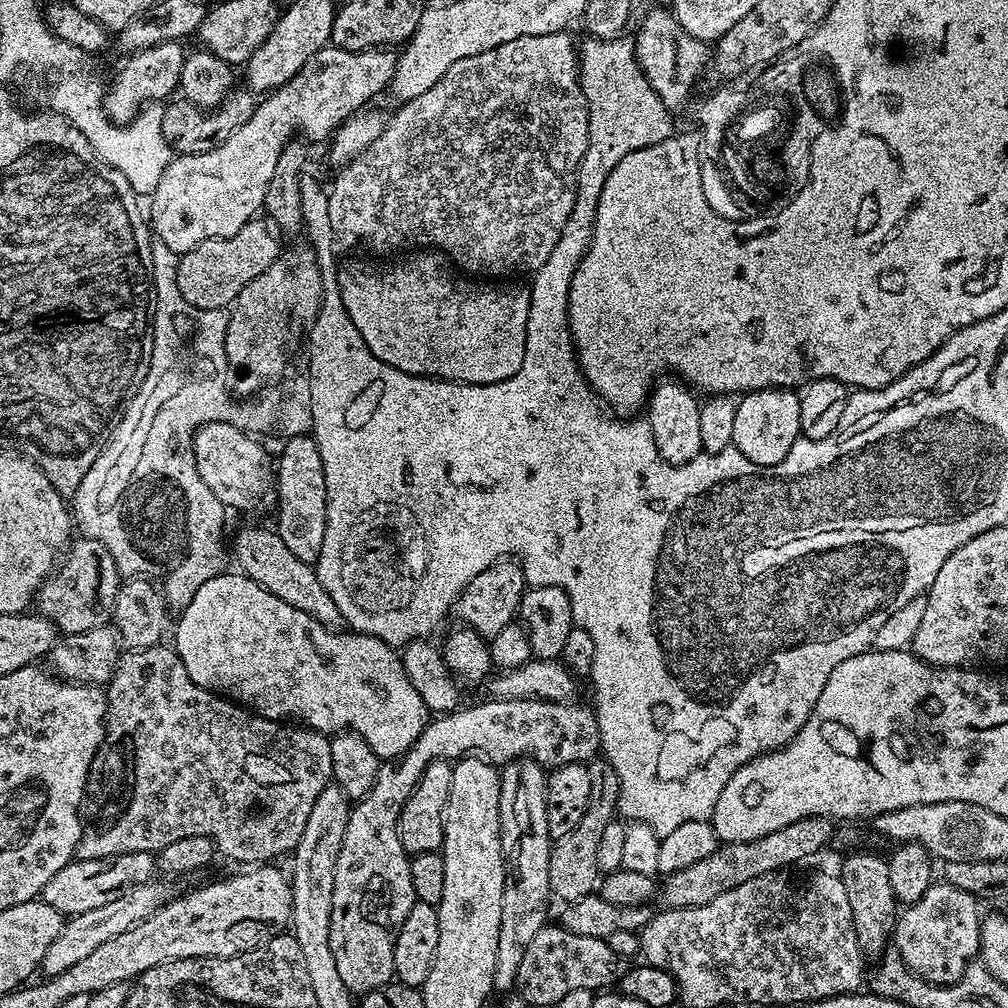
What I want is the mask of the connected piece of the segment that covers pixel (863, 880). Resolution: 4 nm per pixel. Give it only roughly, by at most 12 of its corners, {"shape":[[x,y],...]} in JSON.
{"shape":[[852,850],[839,869],[865,957],[889,951],[898,902],[890,866]]}

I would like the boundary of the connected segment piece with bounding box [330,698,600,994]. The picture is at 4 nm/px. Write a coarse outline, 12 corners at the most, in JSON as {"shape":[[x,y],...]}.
{"shape":[[502,700],[429,719],[351,805],[330,950],[354,994],[393,983],[416,905],[398,818],[426,766],[545,770],[600,752],[595,711]]}

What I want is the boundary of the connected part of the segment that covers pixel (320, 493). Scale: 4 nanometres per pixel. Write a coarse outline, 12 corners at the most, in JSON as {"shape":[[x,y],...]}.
{"shape":[[311,434],[289,435],[274,468],[274,531],[315,565],[326,474]]}

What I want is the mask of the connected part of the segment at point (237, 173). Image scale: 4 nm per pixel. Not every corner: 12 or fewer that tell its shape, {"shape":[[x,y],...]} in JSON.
{"shape":[[318,50],[209,152],[172,158],[155,239],[183,254],[263,209],[278,154],[327,141],[394,78]]}

